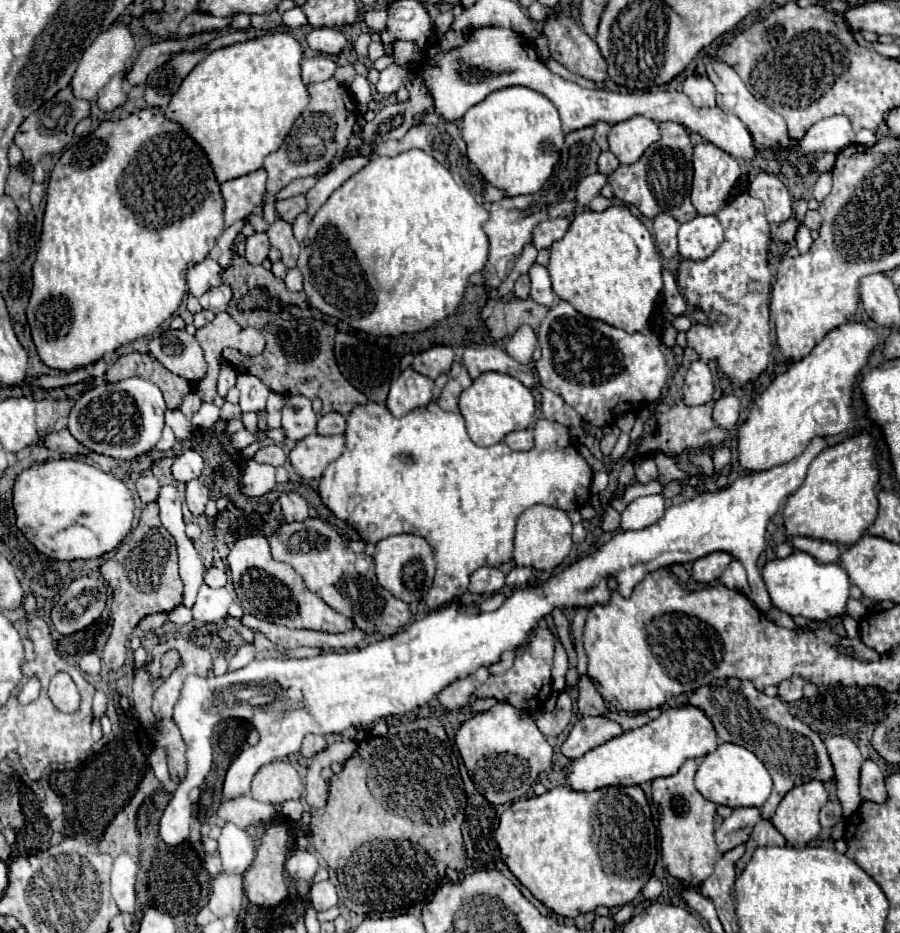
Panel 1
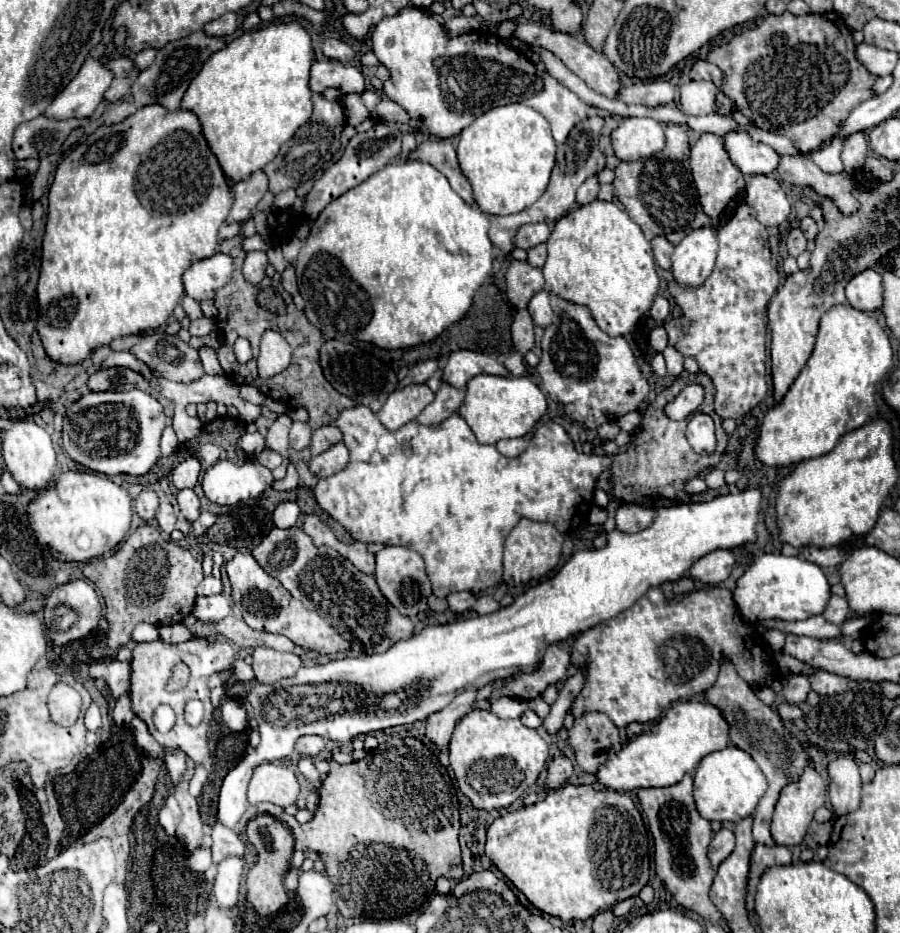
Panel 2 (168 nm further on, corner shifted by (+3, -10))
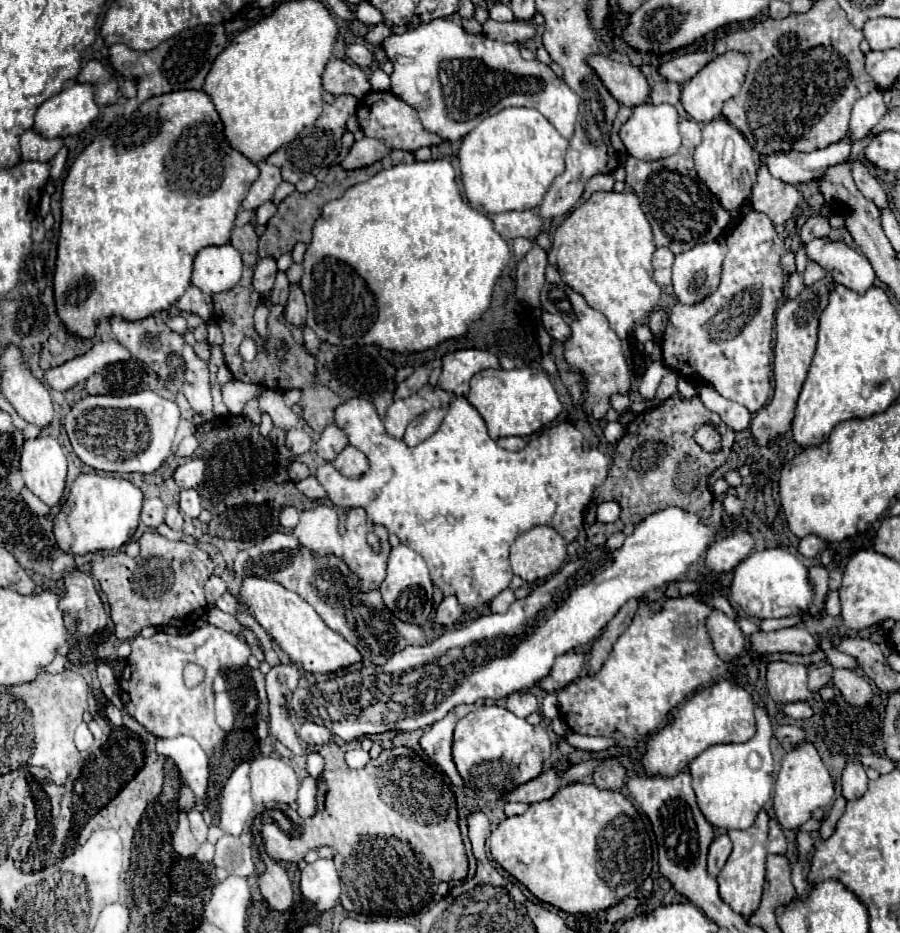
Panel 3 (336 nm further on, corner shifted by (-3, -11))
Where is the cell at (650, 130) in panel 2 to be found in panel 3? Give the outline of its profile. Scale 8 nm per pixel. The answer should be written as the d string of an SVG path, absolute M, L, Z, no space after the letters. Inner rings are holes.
M642 104L634 108L630 120L622 126L620 138L626 146L626 152L638 160L660 160L672 156L680 148L680 134L678 134L678 114L676 108L670 104L650 106Z

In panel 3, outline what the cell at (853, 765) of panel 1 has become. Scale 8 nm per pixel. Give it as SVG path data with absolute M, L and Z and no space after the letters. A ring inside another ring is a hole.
M848 762L842 772L842 796L846 798L846 802L862 798L866 786L868 786L868 778L864 766L858 762Z

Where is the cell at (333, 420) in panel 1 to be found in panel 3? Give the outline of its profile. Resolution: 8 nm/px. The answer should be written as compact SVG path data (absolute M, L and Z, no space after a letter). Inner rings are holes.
M330 424L324 428L324 432L320 434L318 442L316 442L316 452L320 458L324 458L326 462L334 460L344 448L348 446L348 438L346 434L336 426L336 424Z

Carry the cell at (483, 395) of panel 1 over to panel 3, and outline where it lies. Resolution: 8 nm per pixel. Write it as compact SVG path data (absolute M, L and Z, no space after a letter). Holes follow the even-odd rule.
M523 366L518 370L484 370L470 380L470 392L466 400L480 412L488 426L492 440L502 436L530 436L542 426L550 424L562 410L562 404L552 388L544 370Z

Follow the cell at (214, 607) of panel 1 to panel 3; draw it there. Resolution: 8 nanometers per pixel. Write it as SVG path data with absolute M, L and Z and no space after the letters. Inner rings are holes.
M226 592L224 596L220 596L220 600L216 602L216 606L222 612L226 612L226 614L236 614L236 598L230 592Z

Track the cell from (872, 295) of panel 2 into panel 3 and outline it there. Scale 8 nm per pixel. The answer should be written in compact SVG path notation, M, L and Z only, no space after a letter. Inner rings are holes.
M828 238L812 240L806 244L808 258L816 260L824 270L832 272L834 280L858 294L864 294L876 284L876 272L868 264L868 258L844 242L832 242Z

